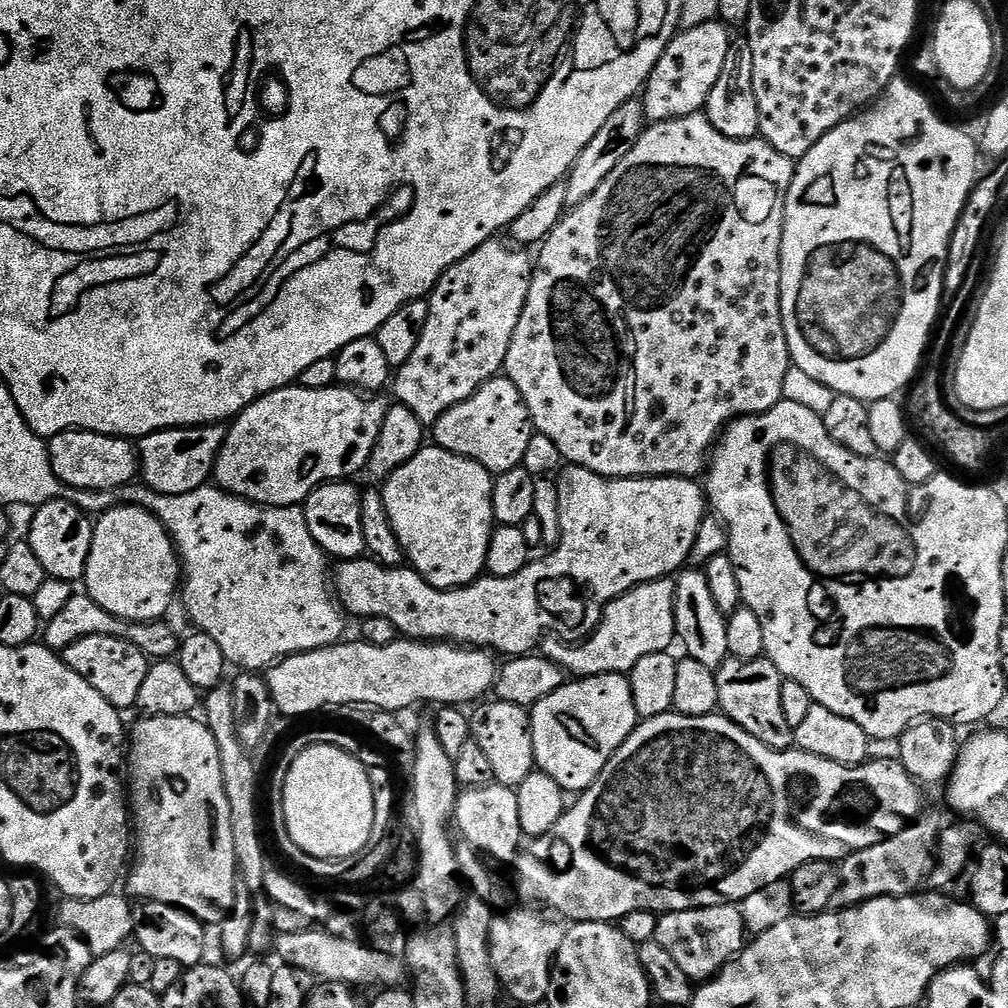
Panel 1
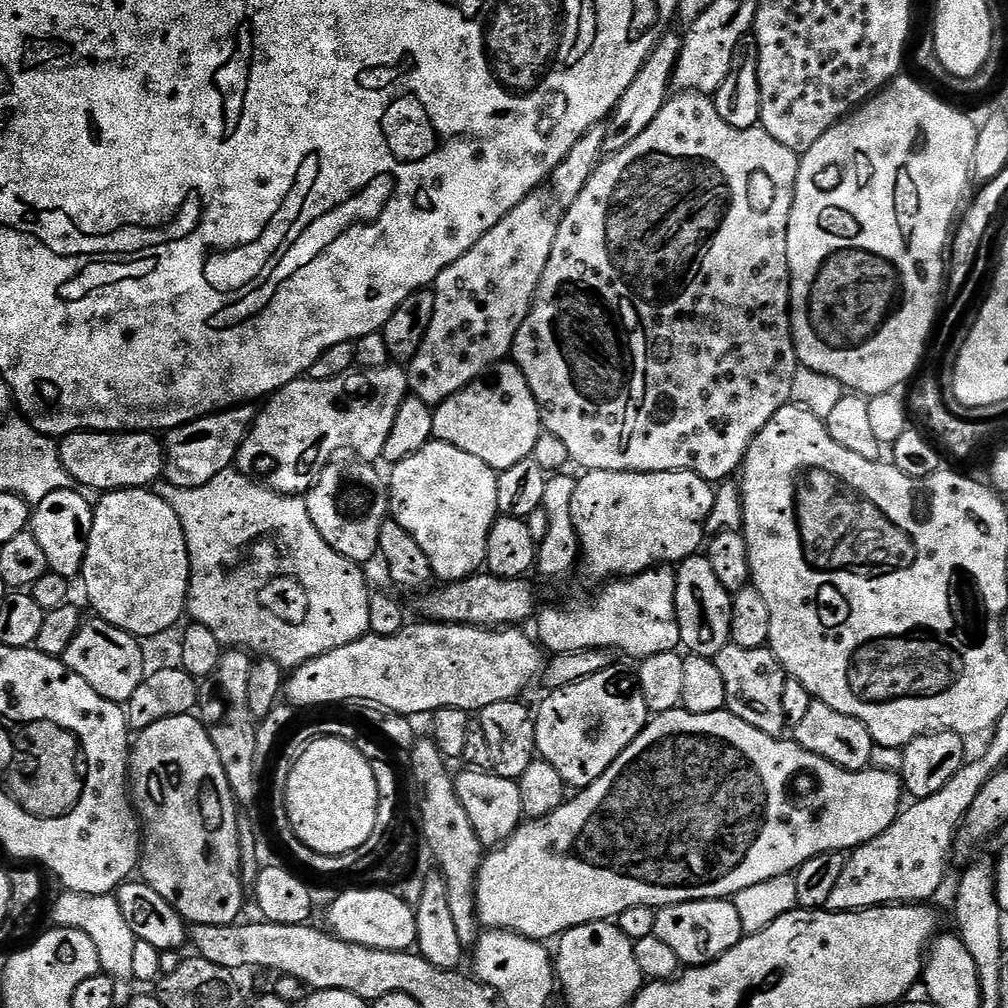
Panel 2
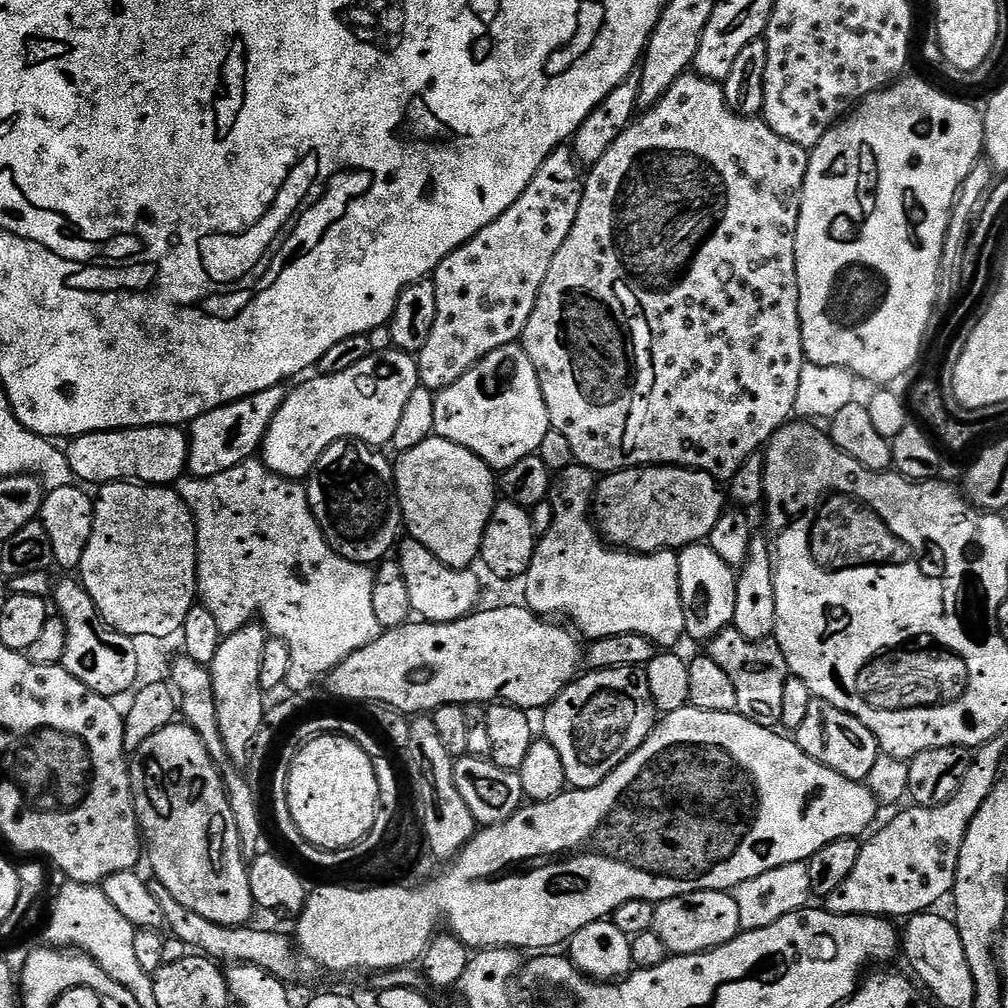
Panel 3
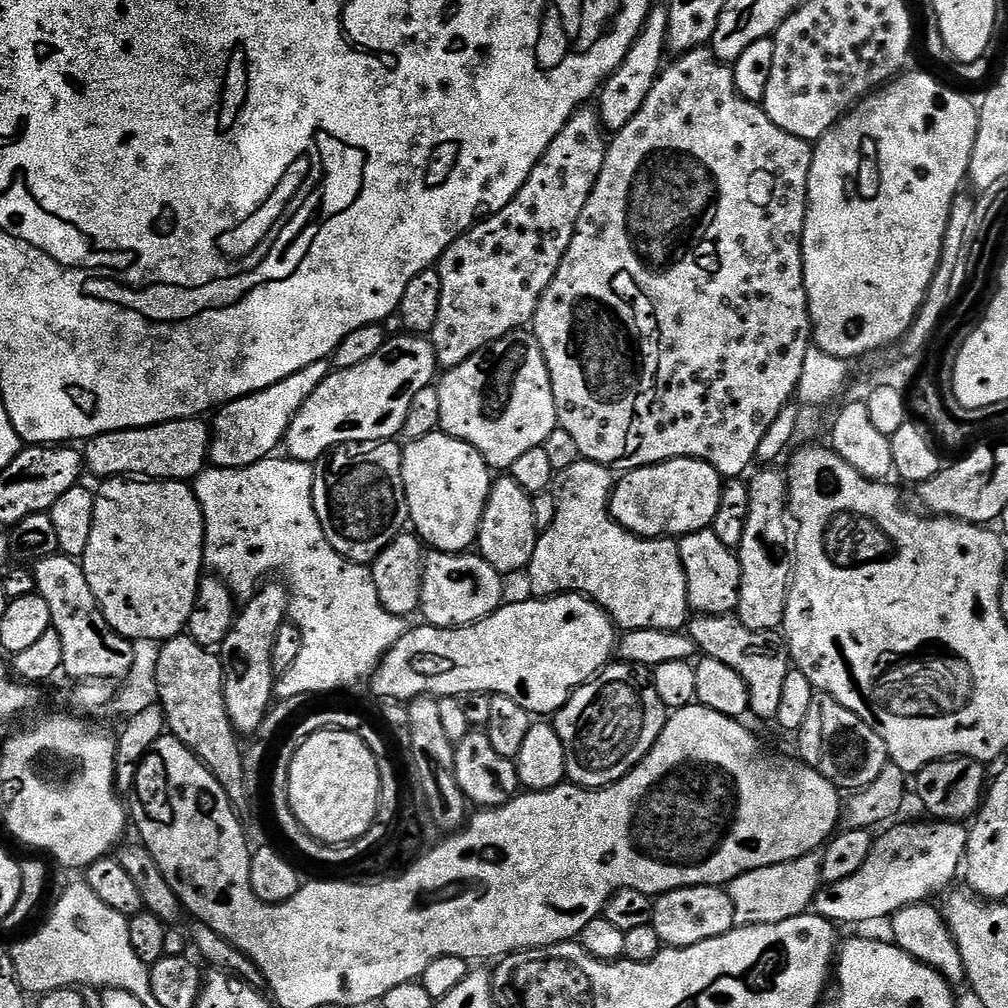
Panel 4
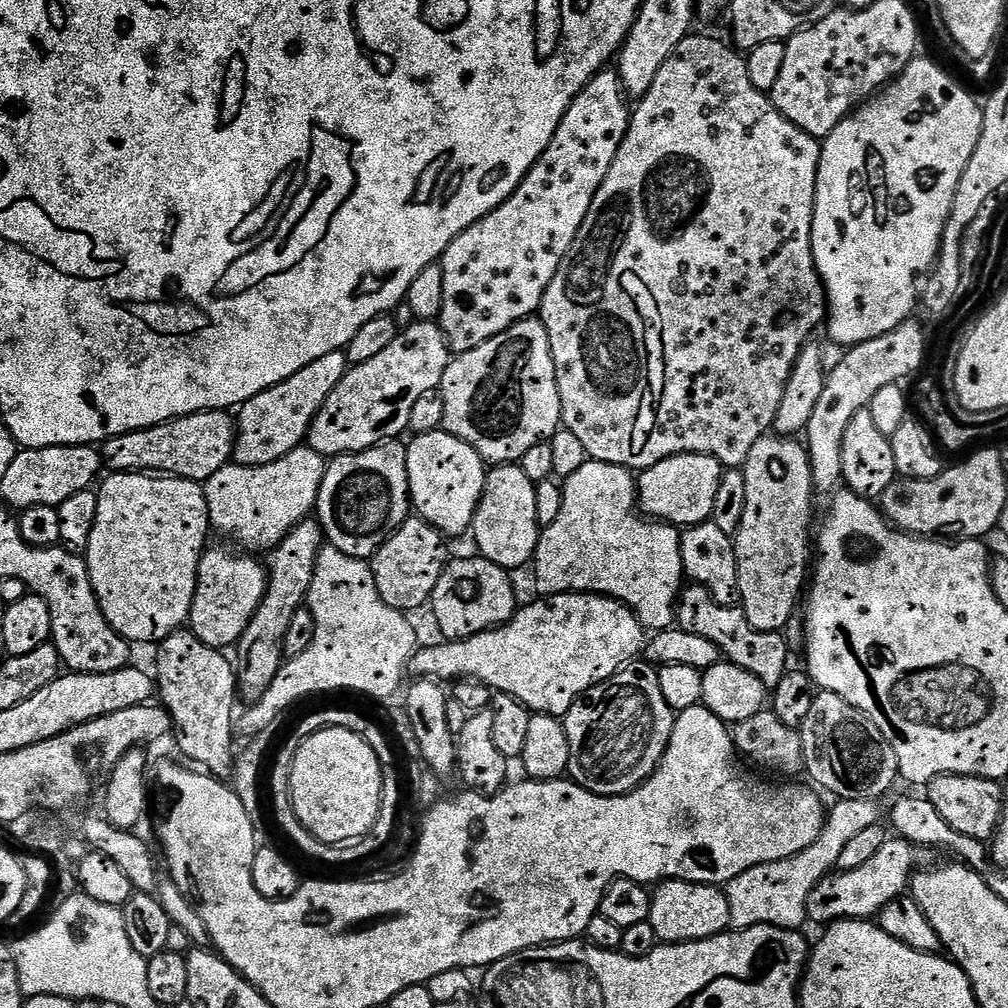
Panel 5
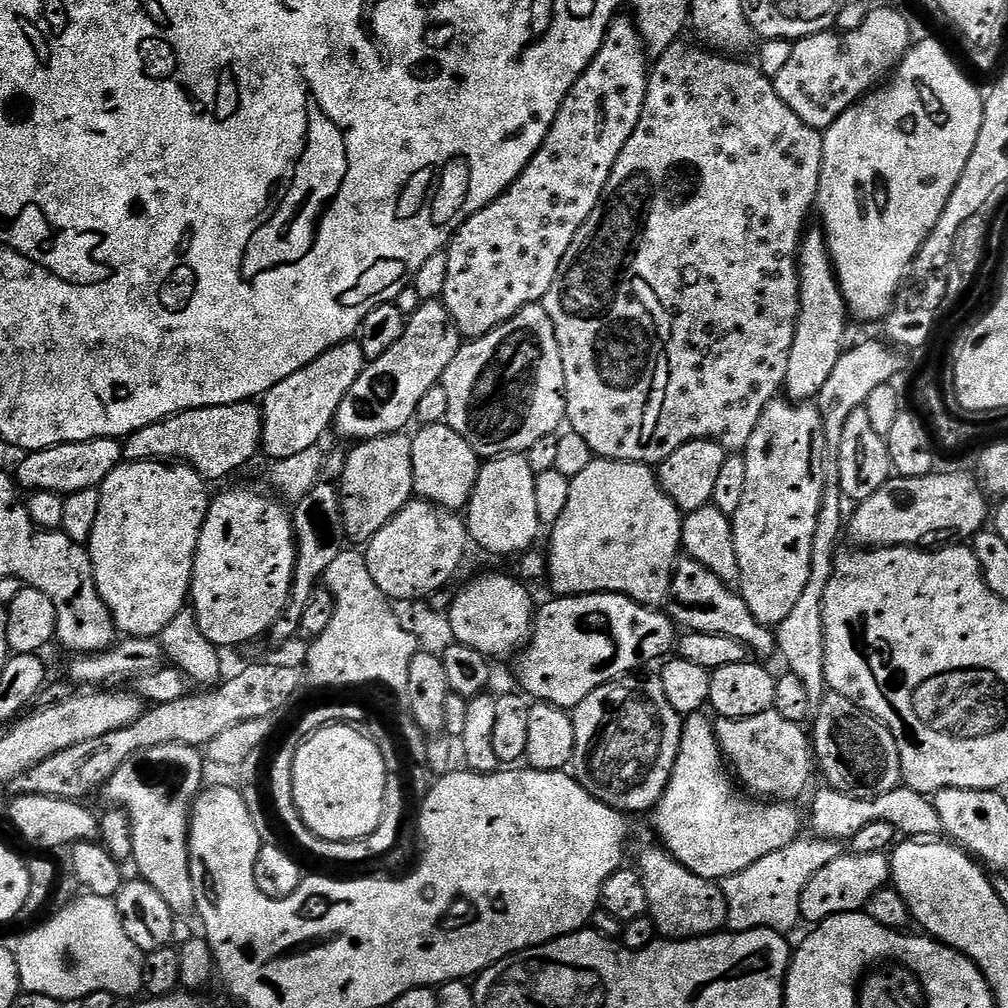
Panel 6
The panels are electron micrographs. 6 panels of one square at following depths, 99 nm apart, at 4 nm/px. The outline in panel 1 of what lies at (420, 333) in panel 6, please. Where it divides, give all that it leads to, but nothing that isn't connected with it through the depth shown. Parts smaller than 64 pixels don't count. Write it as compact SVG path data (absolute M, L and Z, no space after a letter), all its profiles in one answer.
M289 386L258 398L227 425L224 445L216 459L215 483L225 492L243 496L253 504L263 504L269 508L303 505L309 494L321 484L352 478L355 472L363 473L367 469L374 442L378 442L378 430L382 430L382 422L389 409L387 403L376 399L380 398L365 398L357 389L347 386Z

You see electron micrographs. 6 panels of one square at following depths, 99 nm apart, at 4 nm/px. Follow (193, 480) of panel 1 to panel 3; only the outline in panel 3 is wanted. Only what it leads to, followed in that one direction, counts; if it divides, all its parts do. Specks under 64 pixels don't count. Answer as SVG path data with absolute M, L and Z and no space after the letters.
M283 387L262 390L244 400L235 400L233 404L210 410L191 421L188 472L198 478L210 478L238 466L243 460L253 459L261 451L266 430L274 414L278 414L285 395Z

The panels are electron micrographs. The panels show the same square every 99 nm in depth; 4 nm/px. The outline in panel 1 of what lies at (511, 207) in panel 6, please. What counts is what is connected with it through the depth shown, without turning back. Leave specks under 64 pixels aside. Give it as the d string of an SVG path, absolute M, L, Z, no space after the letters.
M504 238L478 246L440 275L427 297L428 317L418 346L405 364L395 369L395 399L414 410L426 426L434 426L446 410L466 402L487 380L501 375L514 326L526 306L534 260L523 247L500 239Z

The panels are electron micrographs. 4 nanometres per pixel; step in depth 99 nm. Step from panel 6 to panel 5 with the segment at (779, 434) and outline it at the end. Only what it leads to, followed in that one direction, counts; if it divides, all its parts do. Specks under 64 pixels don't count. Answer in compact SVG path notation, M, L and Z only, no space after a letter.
M766 435L754 442L754 450L750 450L750 458L746 458L742 471L746 478L746 510L742 514L740 529L734 537L740 591L739 607L744 609L754 630L783 633L797 615L796 603L799 600L801 603L806 577L810 572L808 523L812 520L814 487L807 447L796 438Z

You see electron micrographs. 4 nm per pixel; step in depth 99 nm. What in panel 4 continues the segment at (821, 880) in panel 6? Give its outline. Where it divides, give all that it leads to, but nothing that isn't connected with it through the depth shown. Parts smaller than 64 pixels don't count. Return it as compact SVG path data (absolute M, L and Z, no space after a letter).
M928 822L932 824L900 824L891 825L881 836L877 835L872 842L870 858L862 862L858 874L850 874L850 878L842 878L842 882L824 884L816 893L814 901L815 915L832 921L837 926L843 924L868 924L871 920L887 921L895 912L906 906L914 906L931 901L932 896L939 894L943 888L953 887L952 879L956 871L961 871L964 863L964 852L968 849L968 828L960 822Z

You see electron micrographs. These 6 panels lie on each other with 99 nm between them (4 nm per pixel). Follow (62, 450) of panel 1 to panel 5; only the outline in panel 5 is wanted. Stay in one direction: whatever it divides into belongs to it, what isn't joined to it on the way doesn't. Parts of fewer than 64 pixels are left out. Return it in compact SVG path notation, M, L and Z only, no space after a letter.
M227 411L195 412L178 416L167 424L127 432L103 441L102 464L109 473L146 472L203 482L218 474L218 470L232 460L235 441L236 422Z

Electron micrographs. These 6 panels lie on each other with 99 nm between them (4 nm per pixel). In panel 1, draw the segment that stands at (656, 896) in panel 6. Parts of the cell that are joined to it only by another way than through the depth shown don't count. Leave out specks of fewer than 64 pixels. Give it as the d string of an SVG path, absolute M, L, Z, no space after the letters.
M713 902L708 908L665 912L656 921L656 939L694 982L711 980L746 947L744 916L732 902Z

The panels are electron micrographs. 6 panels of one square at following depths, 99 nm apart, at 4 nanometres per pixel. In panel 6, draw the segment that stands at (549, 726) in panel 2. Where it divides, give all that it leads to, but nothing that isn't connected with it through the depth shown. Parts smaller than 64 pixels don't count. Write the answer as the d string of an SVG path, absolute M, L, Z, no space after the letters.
M629 674L598 686L598 690L586 694L586 698L582 698L580 705L571 713L574 726L571 767L576 781L595 800L611 808L619 808L625 814L647 813L655 809L660 796L668 789L684 729L680 713L674 710L674 706L670 706L670 702L666 702L666 690L662 690L659 675L640 675L644 674Z

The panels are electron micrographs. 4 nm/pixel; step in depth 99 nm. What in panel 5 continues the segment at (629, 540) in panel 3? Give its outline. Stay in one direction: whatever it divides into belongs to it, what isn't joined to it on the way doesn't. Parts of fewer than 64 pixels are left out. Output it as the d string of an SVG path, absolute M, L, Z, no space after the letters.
M683 452L643 469L636 481L636 499L643 515L673 526L711 521L722 466L712 456Z

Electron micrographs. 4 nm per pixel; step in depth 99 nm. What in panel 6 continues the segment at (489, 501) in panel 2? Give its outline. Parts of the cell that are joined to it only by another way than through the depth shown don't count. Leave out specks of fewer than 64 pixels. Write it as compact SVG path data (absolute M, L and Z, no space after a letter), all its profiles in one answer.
M447 423L426 424L419 429L412 442L412 486L421 500L429 500L440 508L464 510L480 473L481 457Z

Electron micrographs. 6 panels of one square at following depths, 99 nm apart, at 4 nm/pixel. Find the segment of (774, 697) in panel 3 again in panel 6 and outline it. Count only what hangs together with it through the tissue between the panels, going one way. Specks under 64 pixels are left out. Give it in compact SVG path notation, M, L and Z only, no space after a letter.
M681 559L672 571L666 611L681 629L738 638L738 642L745 644L749 653L756 658L777 655L775 631L769 625L758 622L754 614L750 614L750 606L746 606L739 591L724 584L718 574L710 574L710 570L706 570L706 566L702 566L697 560Z

